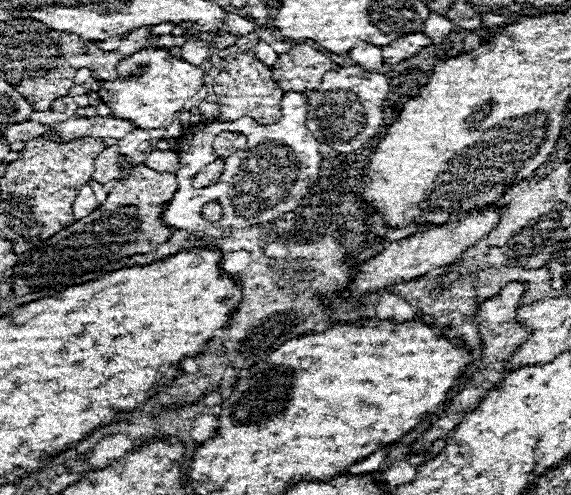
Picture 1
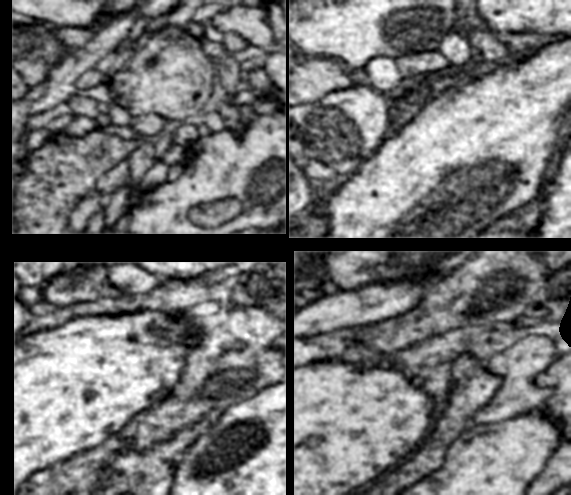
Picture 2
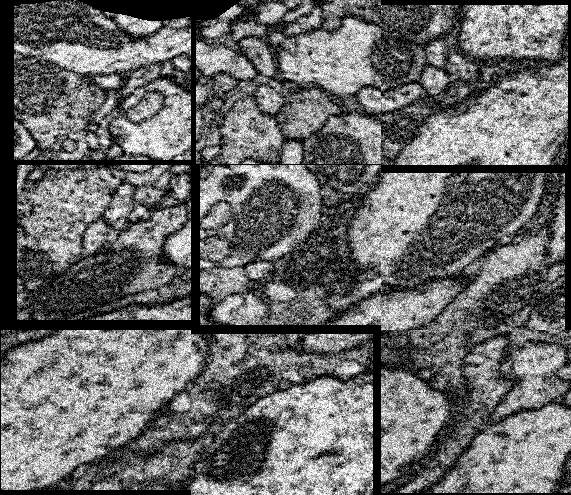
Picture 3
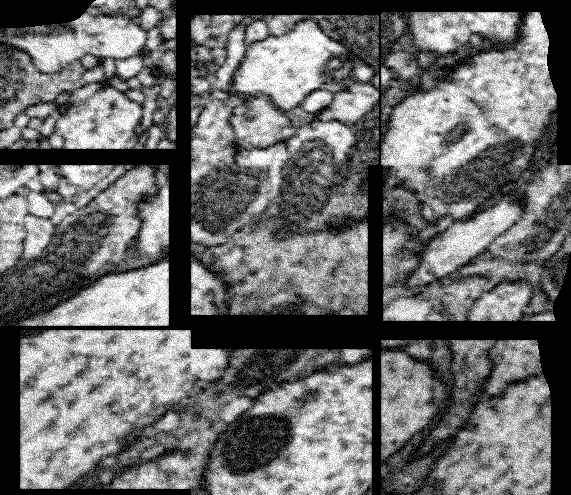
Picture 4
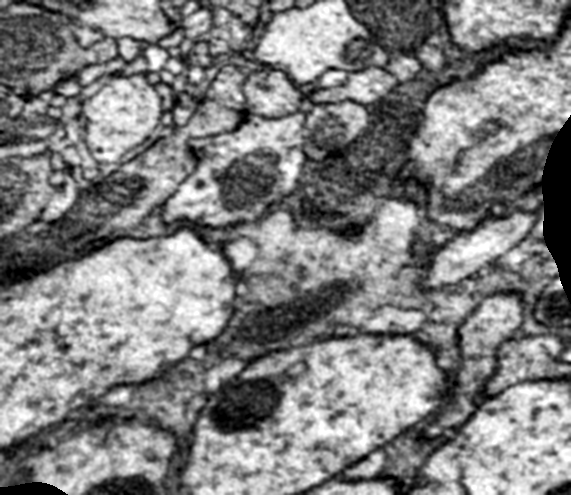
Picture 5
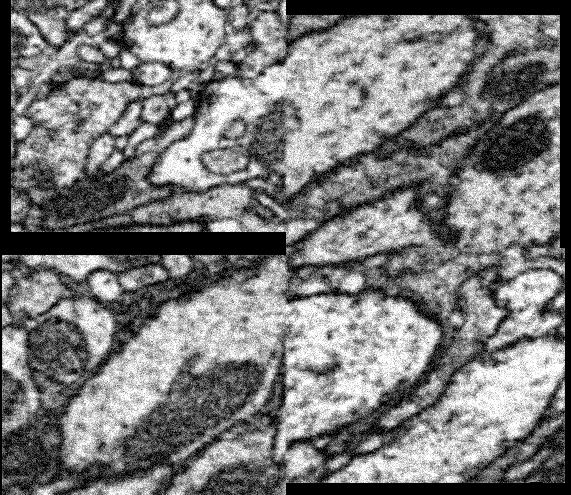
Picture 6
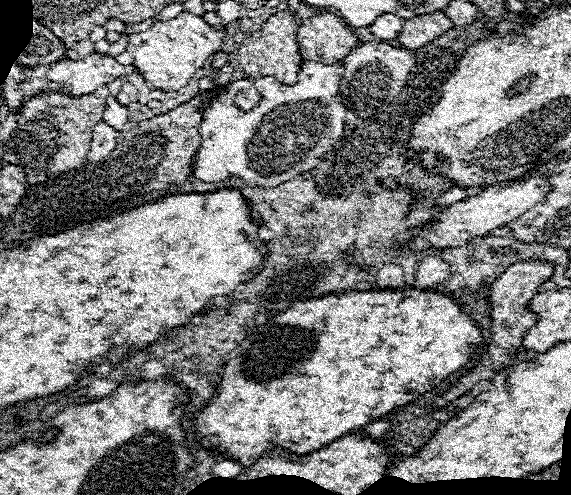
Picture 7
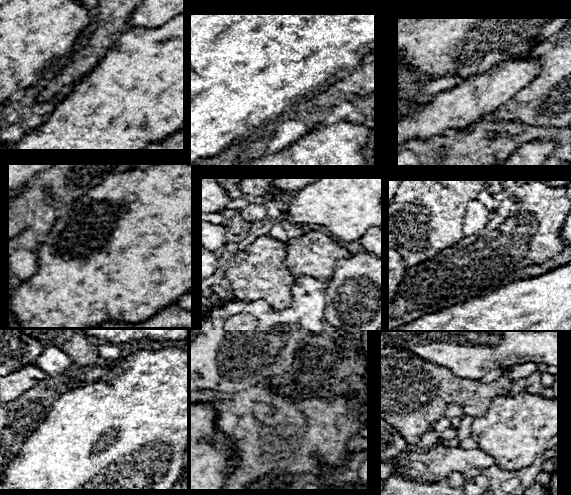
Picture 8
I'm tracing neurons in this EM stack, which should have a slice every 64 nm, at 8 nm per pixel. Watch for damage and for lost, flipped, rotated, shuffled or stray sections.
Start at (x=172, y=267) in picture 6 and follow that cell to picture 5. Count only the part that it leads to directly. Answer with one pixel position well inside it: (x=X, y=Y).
(x=405, y=69)

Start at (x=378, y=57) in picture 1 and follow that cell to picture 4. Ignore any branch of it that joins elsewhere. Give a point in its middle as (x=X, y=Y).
(x=316, y=100)

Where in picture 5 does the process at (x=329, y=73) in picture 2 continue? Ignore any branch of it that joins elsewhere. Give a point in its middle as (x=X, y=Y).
(x=270, y=94)

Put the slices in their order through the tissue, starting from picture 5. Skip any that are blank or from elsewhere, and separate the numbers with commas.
5, 4, 7, 8, 1, 3, 6, 2

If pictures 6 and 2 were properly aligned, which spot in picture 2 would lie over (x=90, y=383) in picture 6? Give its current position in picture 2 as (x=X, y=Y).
(x=364, y=169)

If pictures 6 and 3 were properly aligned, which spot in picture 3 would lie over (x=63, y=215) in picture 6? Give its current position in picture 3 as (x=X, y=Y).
(x=60, y=305)

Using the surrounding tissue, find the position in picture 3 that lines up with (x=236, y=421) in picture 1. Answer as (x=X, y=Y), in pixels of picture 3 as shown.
(x=222, y=469)

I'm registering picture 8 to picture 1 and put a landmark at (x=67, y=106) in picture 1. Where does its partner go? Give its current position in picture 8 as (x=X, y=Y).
(x=436, y=440)

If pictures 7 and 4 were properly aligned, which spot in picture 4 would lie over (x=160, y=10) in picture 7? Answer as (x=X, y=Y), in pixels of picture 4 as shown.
(x=81, y=88)

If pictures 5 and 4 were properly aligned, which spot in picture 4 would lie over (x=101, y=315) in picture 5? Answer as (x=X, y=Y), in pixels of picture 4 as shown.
(x=137, y=344)

